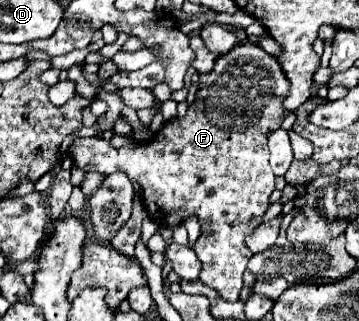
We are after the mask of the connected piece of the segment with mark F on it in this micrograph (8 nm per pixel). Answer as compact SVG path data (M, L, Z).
M243 42L235 46L227 56L219 56L211 72L199 76L195 102L189 106L185 118L171 118L157 134L151 136L151 140L123 148L113 148L109 140L99 136L75 138L67 148L67 156L73 160L73 166L83 172L99 172L107 176L121 170L131 180L139 182L143 204L149 216L161 228L173 228L191 216L197 216L201 224L201 235L193 249L202 263L199 280L219 290L225 300L235 302L243 286L243 272L249 258L253 256L245 244L245 238L261 226L261 220L269 210L269 196L275 190L275 174L269 166L267 134L271 130L277 130L287 114L283 108L283 98L287 92L289 82L277 60L257 44Z

